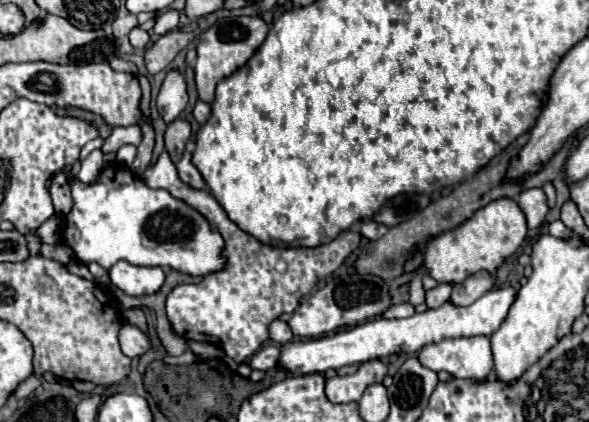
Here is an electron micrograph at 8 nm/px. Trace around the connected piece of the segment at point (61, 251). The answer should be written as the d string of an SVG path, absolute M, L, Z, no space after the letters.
M43 244L41 246L41 254L45 258L51 258L51 260L57 260L61 264L67 264L71 258L73 258L73 252L69 246L63 246L63 244Z

